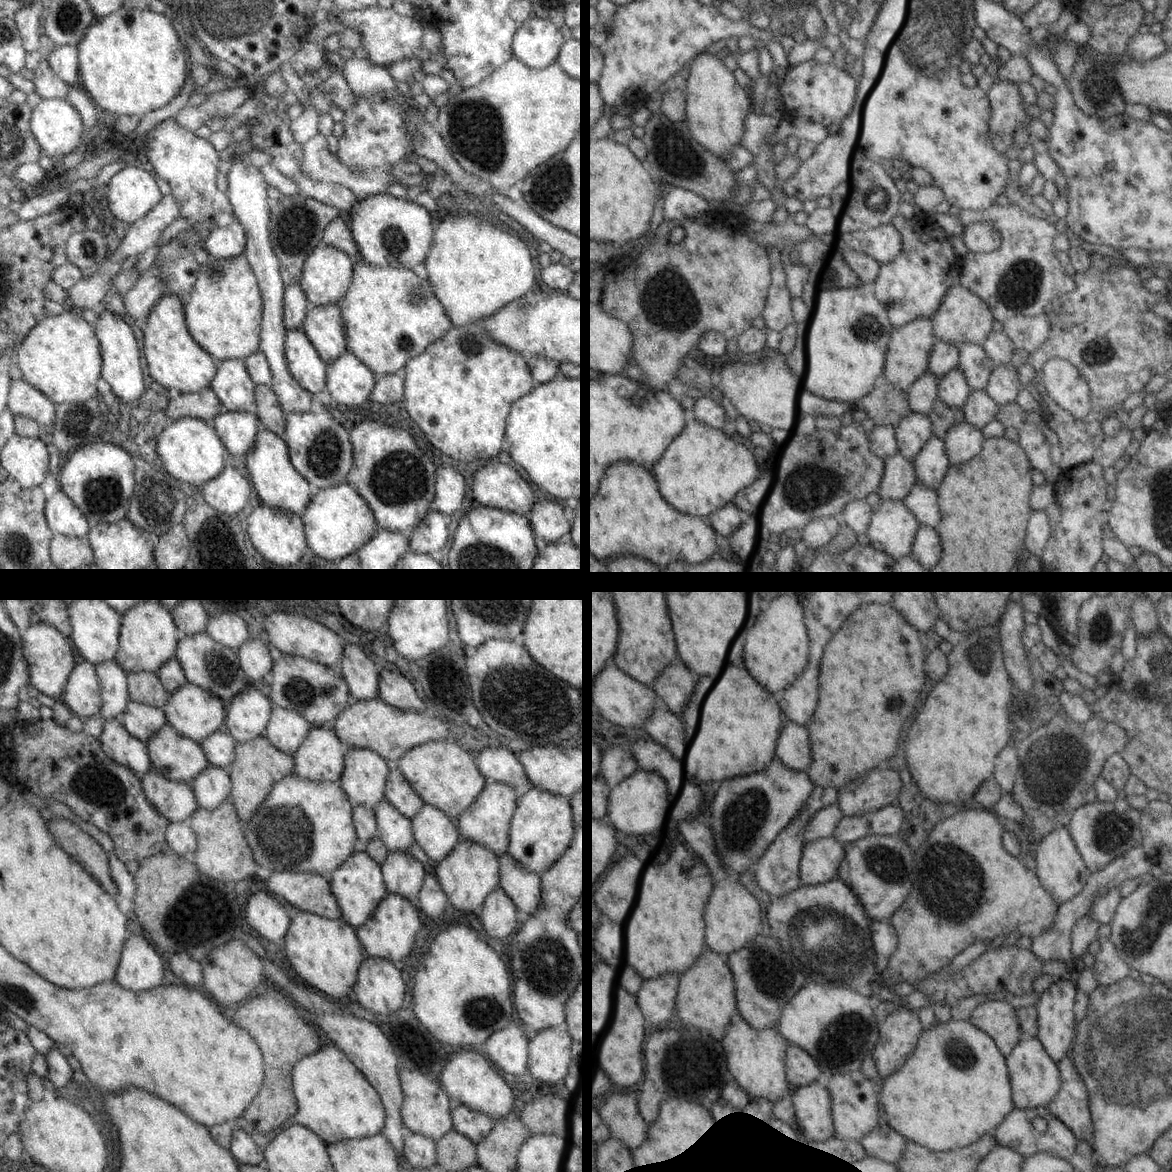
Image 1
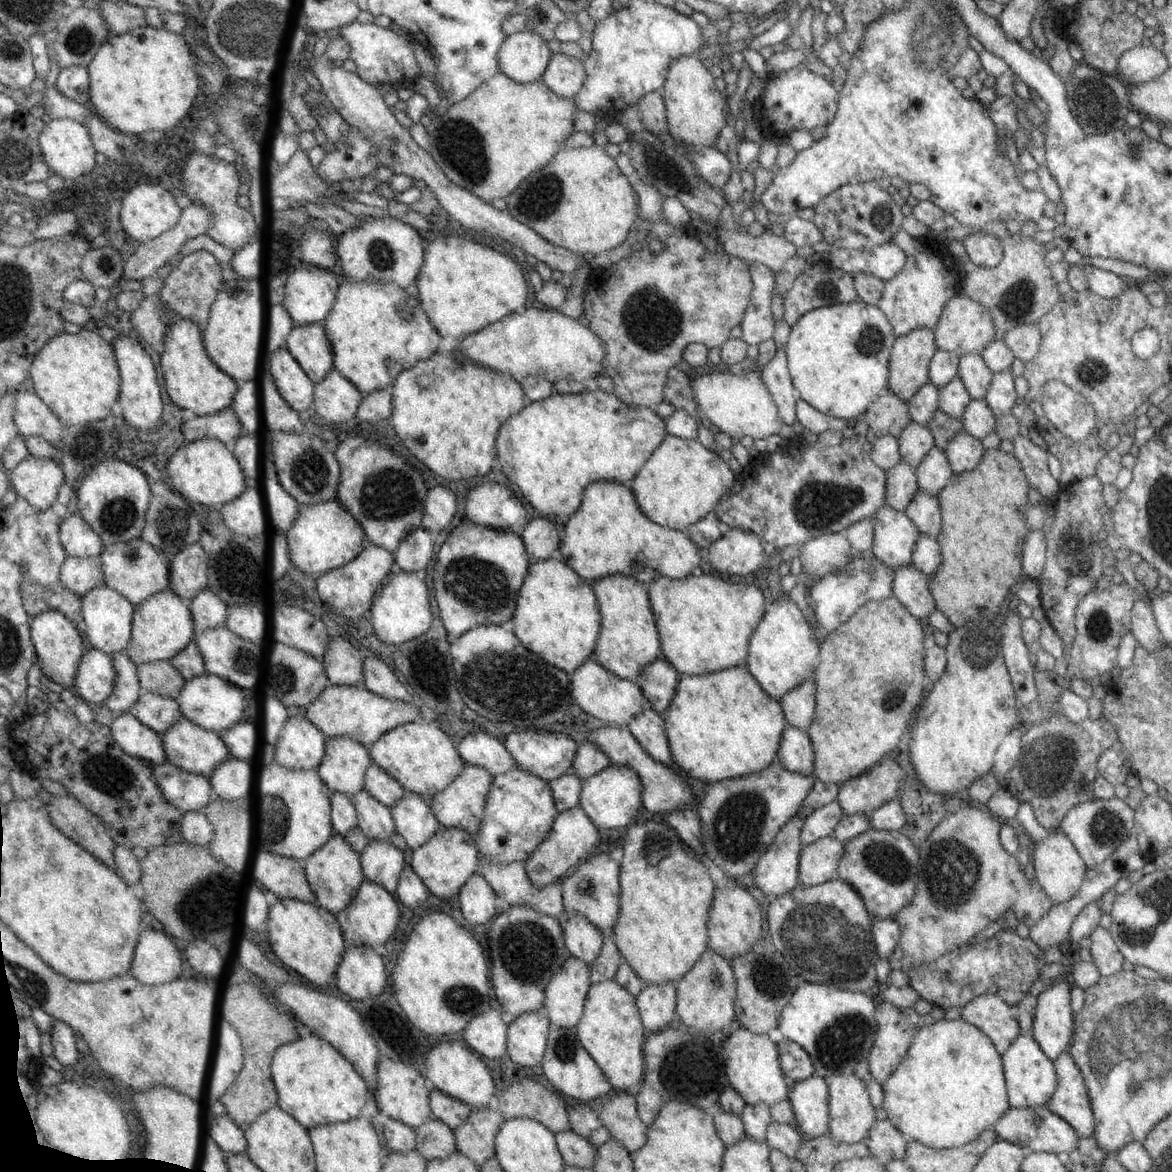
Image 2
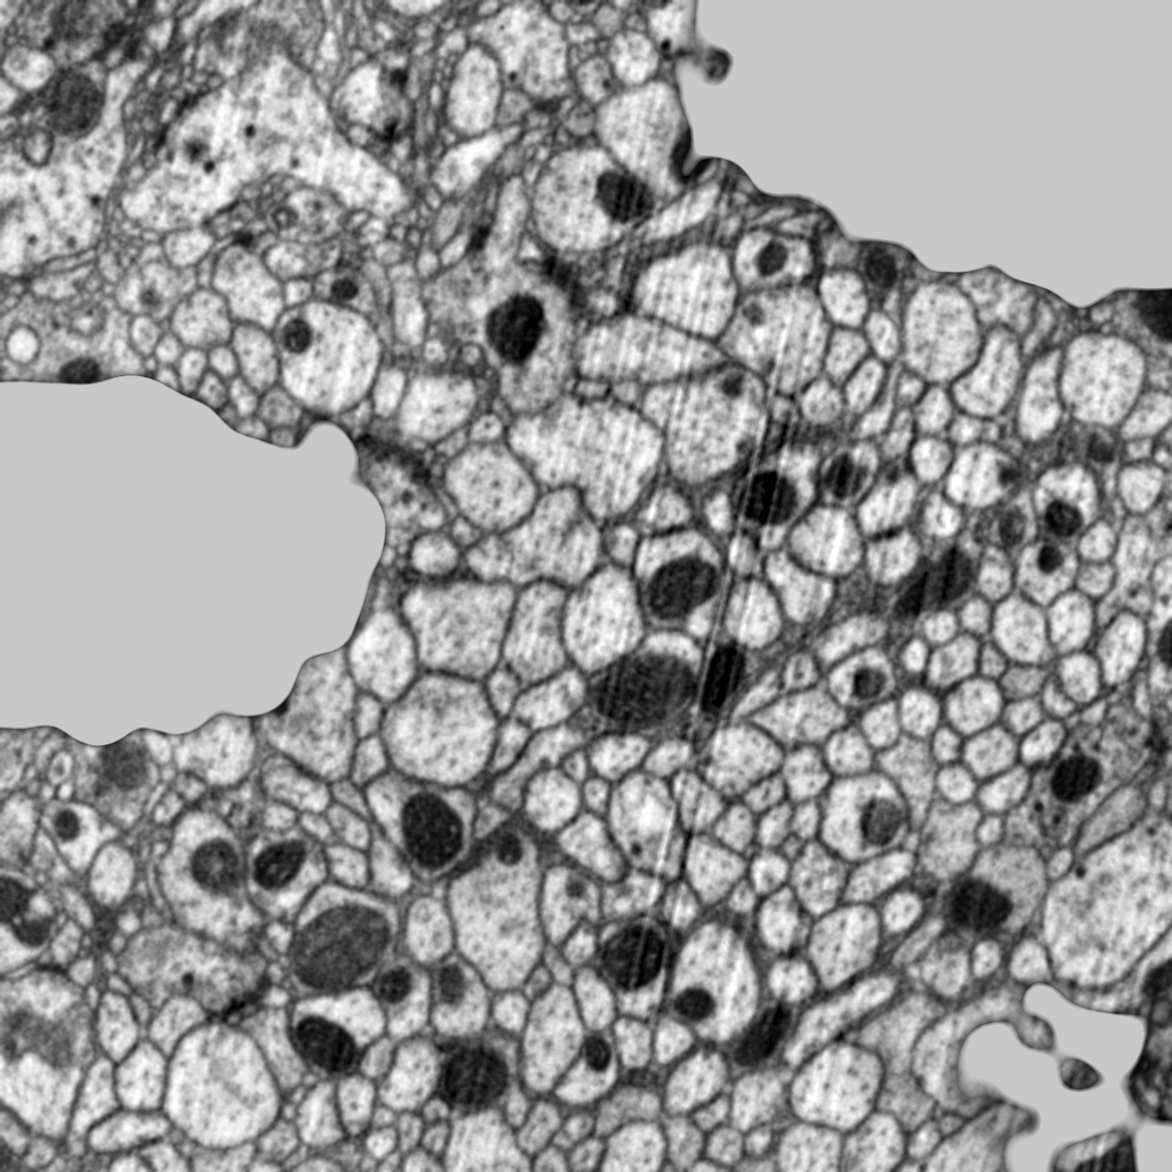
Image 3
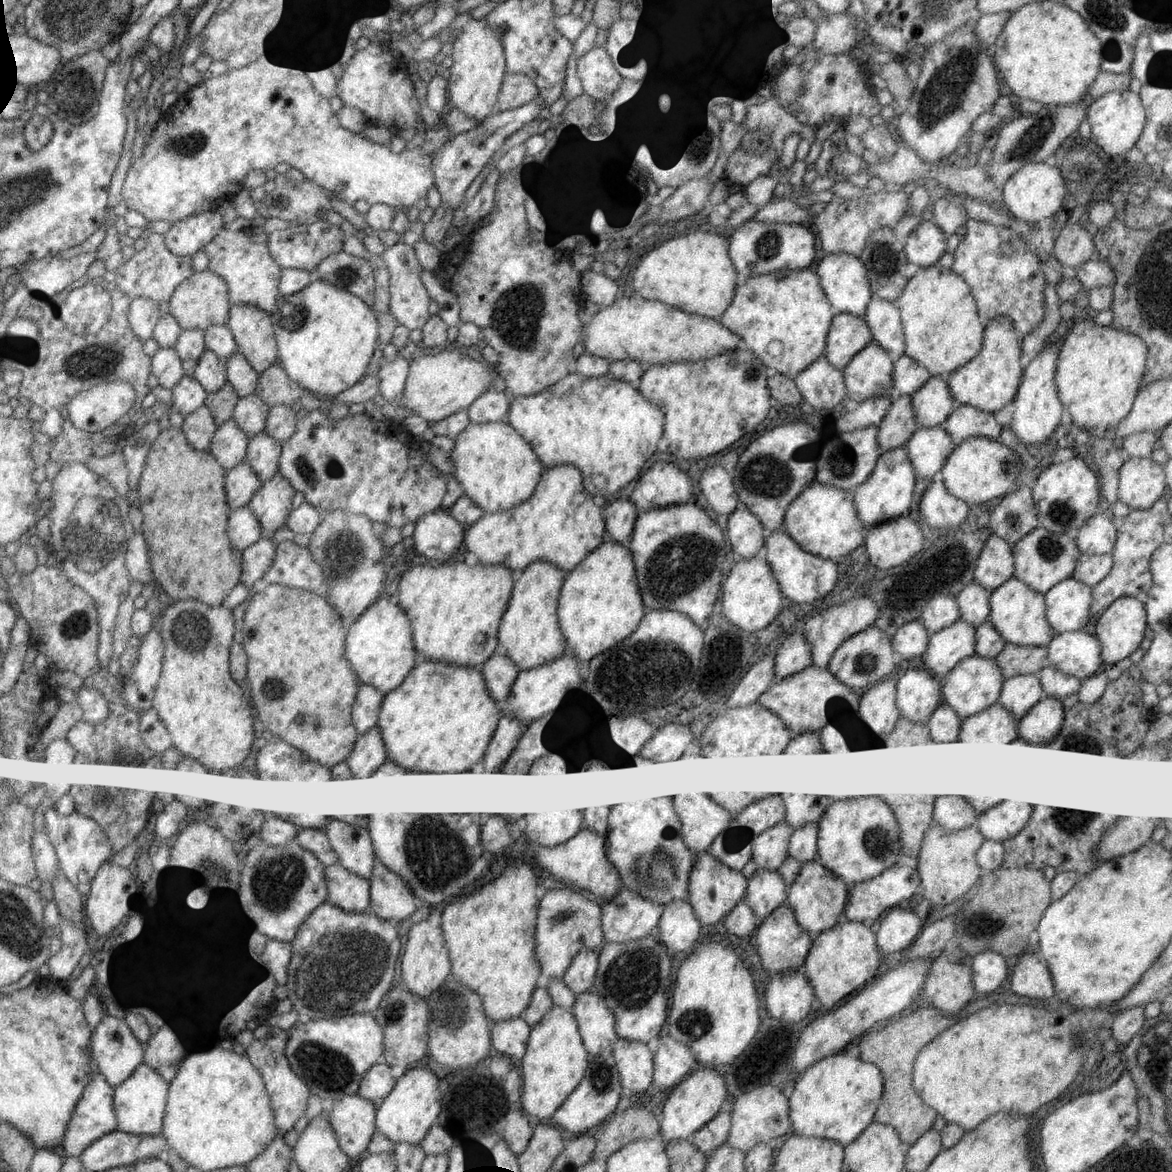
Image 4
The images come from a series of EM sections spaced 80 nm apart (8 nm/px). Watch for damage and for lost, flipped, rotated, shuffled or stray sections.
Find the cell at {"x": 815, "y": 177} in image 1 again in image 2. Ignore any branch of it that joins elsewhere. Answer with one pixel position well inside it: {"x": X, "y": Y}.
{"x": 899, "y": 115}

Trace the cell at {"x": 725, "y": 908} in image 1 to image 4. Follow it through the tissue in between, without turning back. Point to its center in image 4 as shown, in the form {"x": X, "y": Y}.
{"x": 426, "y": 962}

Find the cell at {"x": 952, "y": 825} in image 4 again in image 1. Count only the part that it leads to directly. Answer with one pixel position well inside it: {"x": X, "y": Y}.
{"x": 212, "y": 788}

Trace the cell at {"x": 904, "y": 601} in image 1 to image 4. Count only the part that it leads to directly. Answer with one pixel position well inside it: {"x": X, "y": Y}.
{"x": 256, "y": 560}

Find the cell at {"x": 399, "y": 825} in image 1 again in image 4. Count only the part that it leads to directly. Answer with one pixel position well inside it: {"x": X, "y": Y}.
{"x": 771, "y": 847}

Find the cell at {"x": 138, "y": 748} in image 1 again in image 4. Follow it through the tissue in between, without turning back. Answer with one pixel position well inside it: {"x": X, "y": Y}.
{"x": 1040, "y": 725}

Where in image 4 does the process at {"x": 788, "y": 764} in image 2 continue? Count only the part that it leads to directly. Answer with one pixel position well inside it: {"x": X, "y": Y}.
{"x": 368, "y": 753}

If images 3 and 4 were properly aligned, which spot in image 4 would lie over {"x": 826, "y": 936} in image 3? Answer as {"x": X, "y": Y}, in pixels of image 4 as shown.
{"x": 826, "y": 949}

